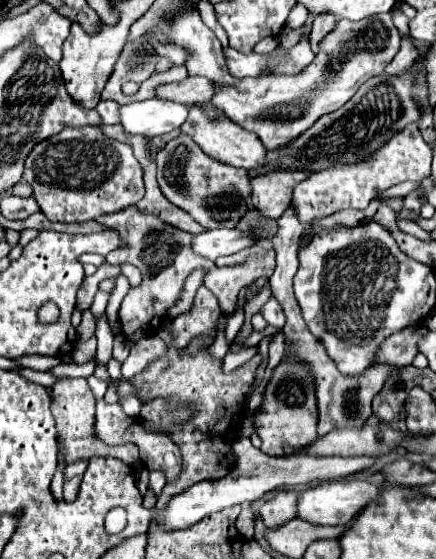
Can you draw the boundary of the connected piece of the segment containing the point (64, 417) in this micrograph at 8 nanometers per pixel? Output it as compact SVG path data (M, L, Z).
M63 379L61 383L57 383L53 387L55 393L55 403L51 405L55 423L57 423L57 441L59 447L63 449L65 455L65 465L71 465L79 459L91 459L93 455L113 455L121 461L125 461L127 465L133 465L135 469L141 465L139 463L139 447L135 443L127 443L127 445L105 445L103 441L97 441L97 437L93 437L93 413L95 413L95 399L93 393L87 385L87 379Z

